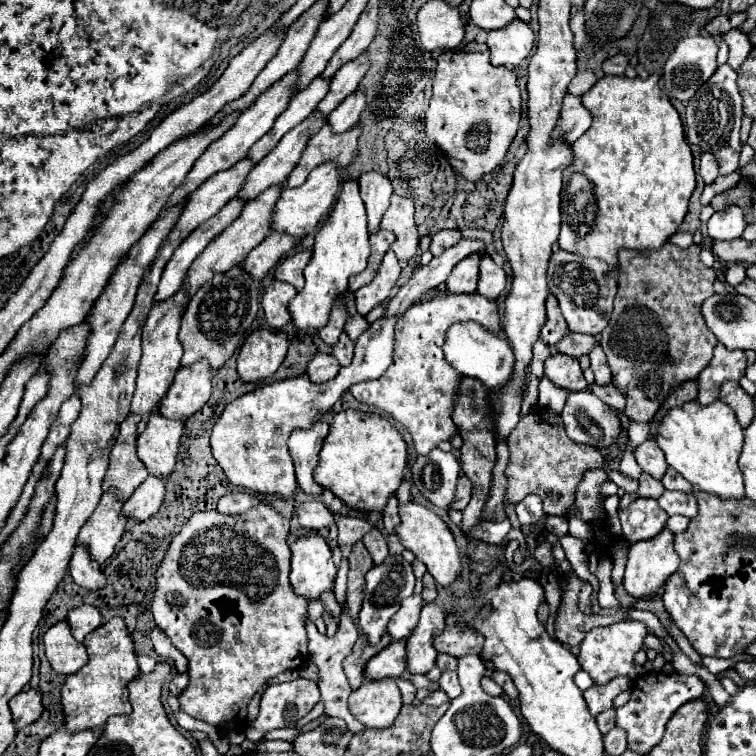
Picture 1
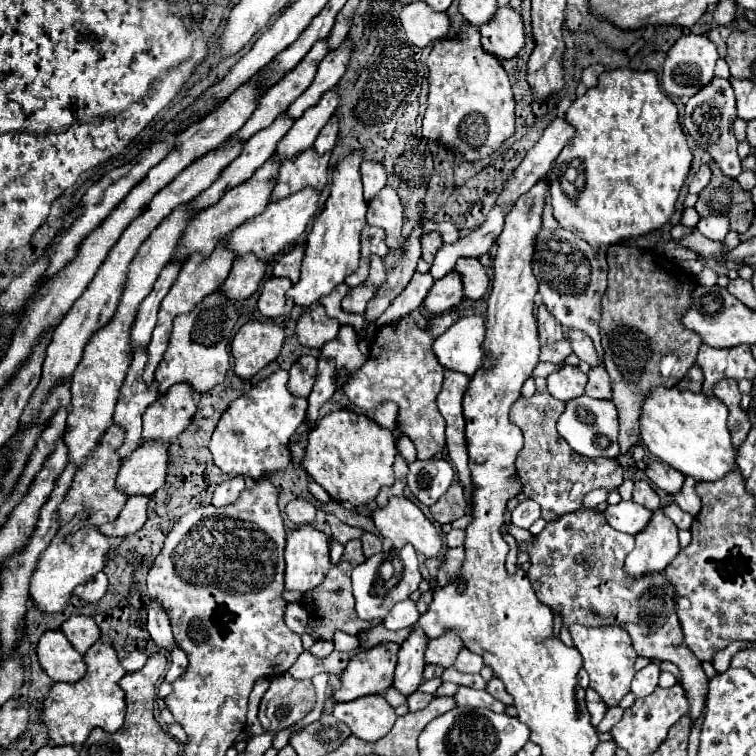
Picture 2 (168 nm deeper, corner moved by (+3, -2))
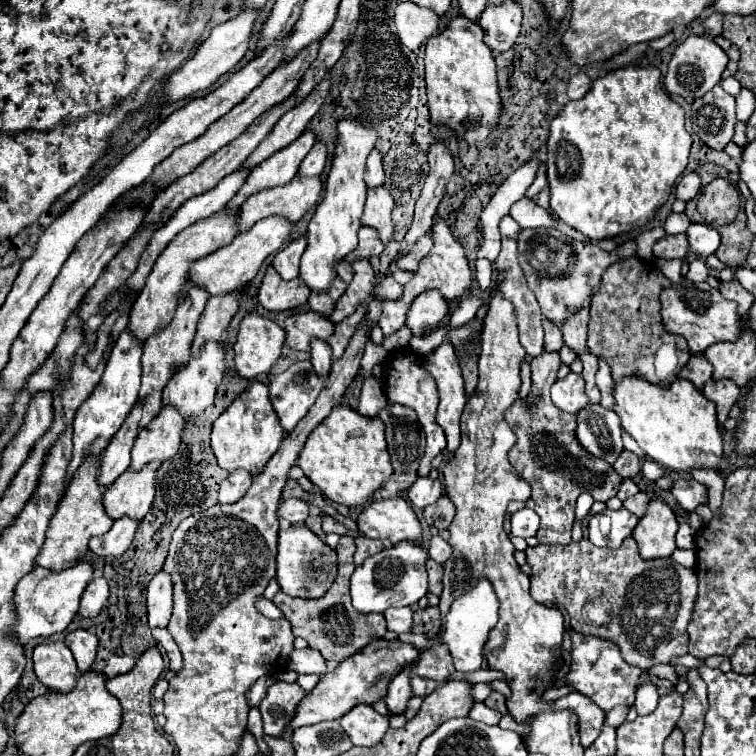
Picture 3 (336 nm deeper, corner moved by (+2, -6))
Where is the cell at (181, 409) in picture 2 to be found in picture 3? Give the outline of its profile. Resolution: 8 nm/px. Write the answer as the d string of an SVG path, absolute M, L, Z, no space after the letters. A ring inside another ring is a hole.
M162 408L160 414L138 434L132 448L132 470L142 470L148 462L164 462L180 448L184 418L174 408Z

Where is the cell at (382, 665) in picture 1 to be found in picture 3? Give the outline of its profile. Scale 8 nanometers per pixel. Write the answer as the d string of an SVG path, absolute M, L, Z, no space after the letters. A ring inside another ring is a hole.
M372 640L368 646L364 646L358 654L346 658L340 662L332 672L324 674L320 682L314 686L312 692L308 692L302 702L298 704L294 718L286 726L286 734L292 734L300 726L318 724L324 720L338 720L346 712L350 712L358 704L374 704L386 696L386 688L390 680L400 674L408 664L416 664L420 656L420 650L404 644L400 640L388 642L388 640Z

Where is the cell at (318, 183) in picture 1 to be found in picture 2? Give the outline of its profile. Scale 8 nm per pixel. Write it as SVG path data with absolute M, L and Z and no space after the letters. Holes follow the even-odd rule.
M303 188L299 192L295 192L293 196L287 196L283 200L277 200L277 202L271 202L263 214L247 220L245 224L241 224L239 228L233 230L233 234L229 236L229 244L235 252L239 254L247 254L247 252L253 252L257 254L261 260L269 260L271 256L279 254L283 248L287 248L289 244L297 242L299 236L305 232L307 224L311 222L311 218L315 216L317 208L319 208L319 196L321 192L317 190L309 190L309 188Z

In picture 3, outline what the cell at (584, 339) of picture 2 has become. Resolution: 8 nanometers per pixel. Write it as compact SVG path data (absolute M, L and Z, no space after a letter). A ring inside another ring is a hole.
M584 302L582 308L570 316L564 326L562 326L562 334L564 334L564 342L576 352L582 354L582 350L586 348L586 326L588 326L588 310L590 310L590 302Z

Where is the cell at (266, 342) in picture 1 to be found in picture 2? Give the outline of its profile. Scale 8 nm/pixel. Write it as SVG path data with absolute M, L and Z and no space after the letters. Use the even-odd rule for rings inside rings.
M247 322L231 342L235 374L243 380L253 378L261 368L271 364L283 346L285 332L275 322Z

